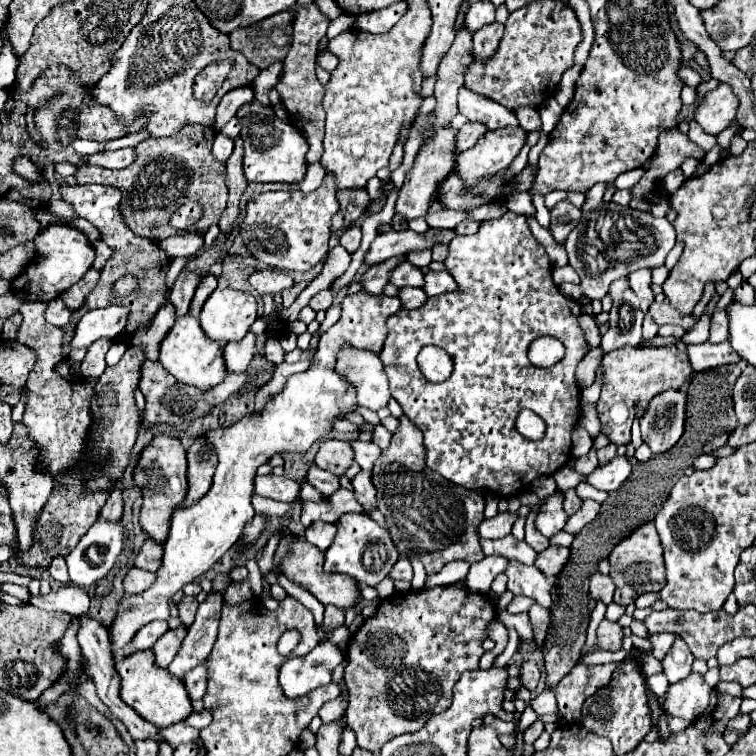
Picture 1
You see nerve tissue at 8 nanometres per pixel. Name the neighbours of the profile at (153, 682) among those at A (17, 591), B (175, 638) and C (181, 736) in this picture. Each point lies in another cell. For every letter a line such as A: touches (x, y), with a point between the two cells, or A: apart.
A: apart
B: touches (155, 660)
C: touches (173, 723)

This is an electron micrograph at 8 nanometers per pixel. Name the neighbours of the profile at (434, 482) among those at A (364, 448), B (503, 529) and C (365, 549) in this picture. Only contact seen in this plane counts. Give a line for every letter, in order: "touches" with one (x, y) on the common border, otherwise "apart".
A: touches (375, 460)
B: touches (477, 529)
C: touches (394, 543)

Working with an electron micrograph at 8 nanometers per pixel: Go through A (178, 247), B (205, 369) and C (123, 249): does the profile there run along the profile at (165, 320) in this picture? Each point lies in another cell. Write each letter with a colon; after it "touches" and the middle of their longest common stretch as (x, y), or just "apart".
A: apart
B: touches (164, 337)
C: touches (150, 321)

